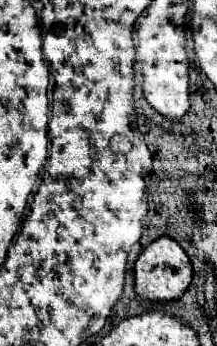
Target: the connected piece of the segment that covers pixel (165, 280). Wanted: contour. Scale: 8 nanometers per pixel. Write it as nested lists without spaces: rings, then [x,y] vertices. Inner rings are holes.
[[[160,237],[150,243],[134,265],[134,291],[138,297],[148,301],[176,301],[188,289],[192,281],[190,259],[184,249],[170,237]]]

